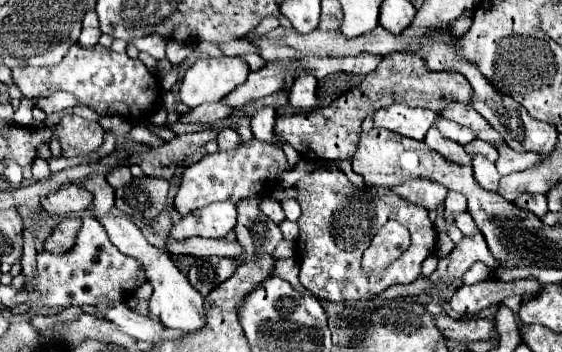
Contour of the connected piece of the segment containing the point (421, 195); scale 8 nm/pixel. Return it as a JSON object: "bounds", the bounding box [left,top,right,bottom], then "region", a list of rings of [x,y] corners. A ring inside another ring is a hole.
{"bounds":[372,179,448,211],"region":[[[412,179],[406,181],[398,187],[392,187],[390,191],[372,191],[374,195],[388,195],[388,193],[396,193],[398,197],[404,197],[406,201],[420,205],[428,211],[436,211],[444,199],[448,189],[444,189],[442,185],[436,185],[434,181],[426,181],[426,179]]]}

